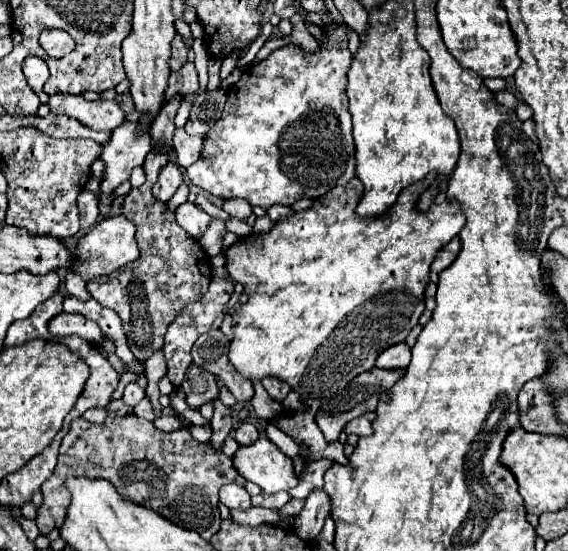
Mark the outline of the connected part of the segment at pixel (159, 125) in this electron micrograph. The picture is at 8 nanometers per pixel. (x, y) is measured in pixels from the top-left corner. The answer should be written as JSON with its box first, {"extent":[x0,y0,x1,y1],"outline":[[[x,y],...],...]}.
{"extent":[150,95,182,145],"outline":[[[176,95],[170,103],[166,103],[162,107],[162,111],[158,113],[158,119],[154,119],[152,127],[150,127],[150,135],[152,135],[152,143],[156,145],[158,141],[166,141],[172,143],[172,135],[174,135],[174,115],[180,107],[182,97]]]}

